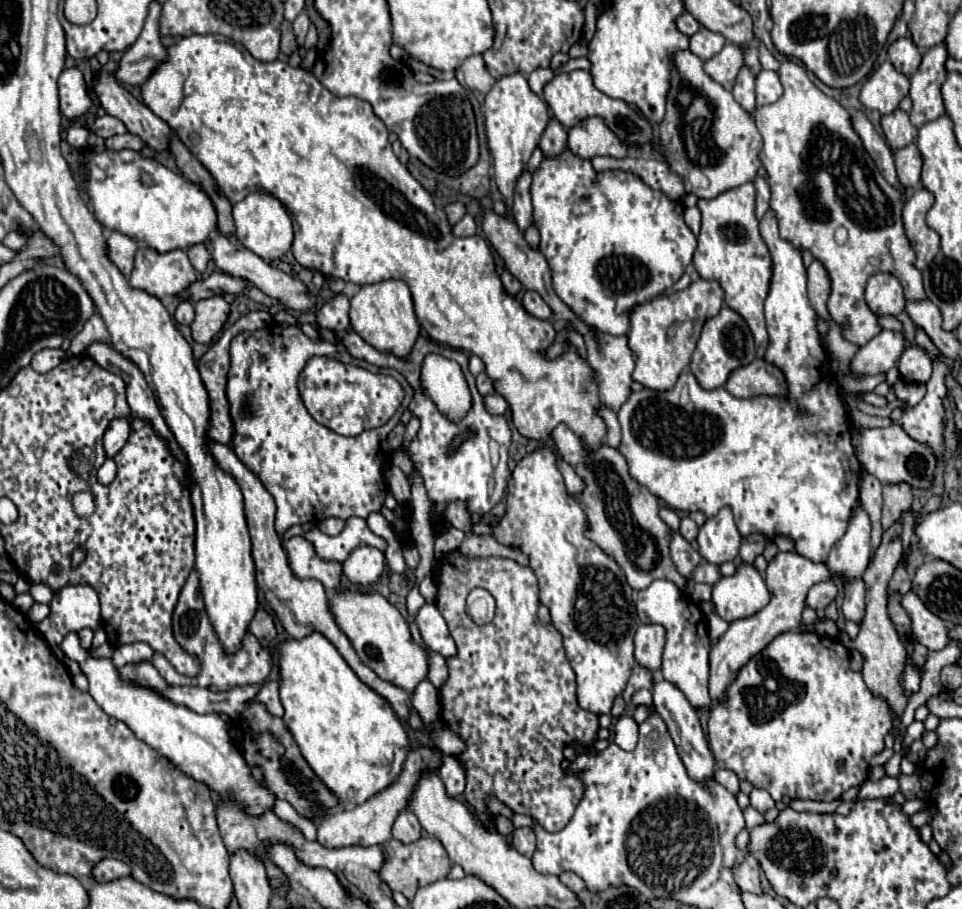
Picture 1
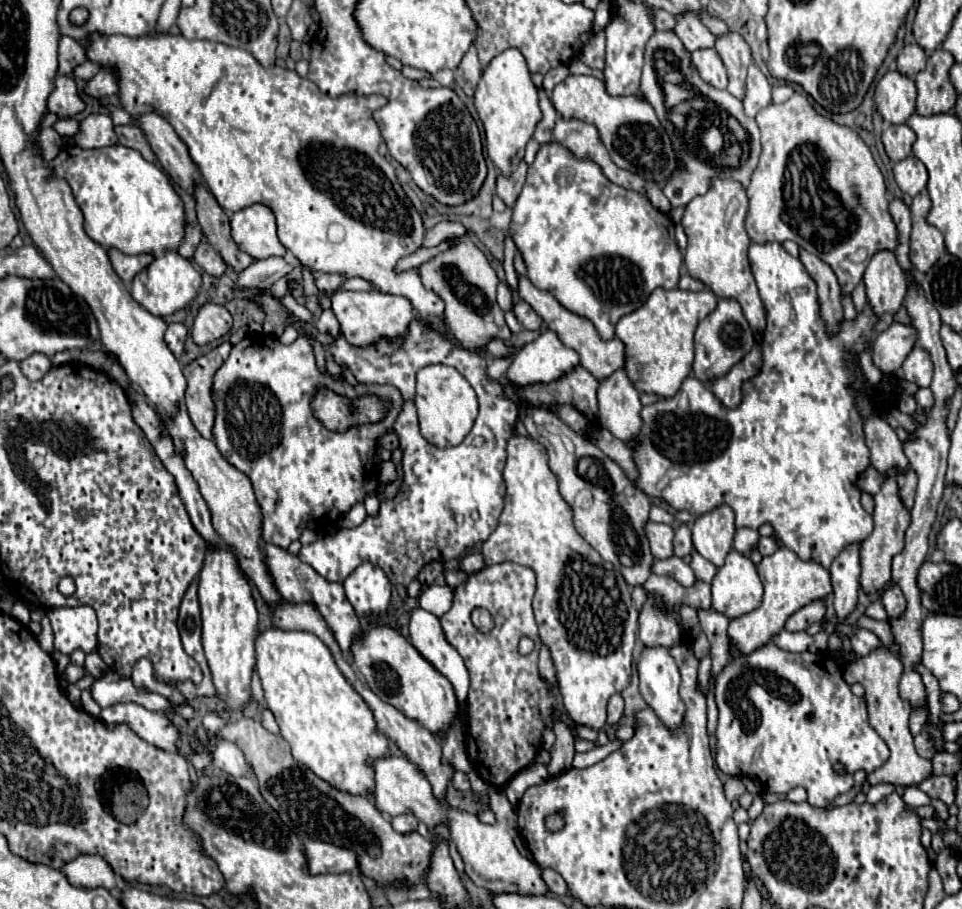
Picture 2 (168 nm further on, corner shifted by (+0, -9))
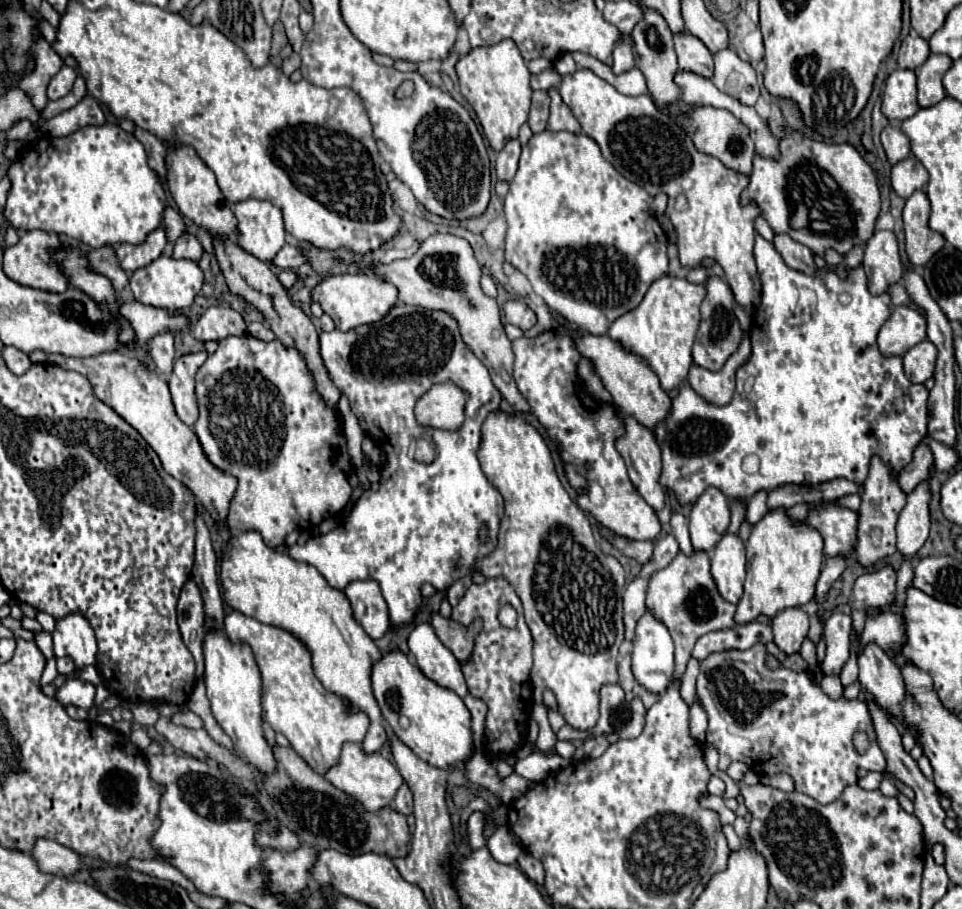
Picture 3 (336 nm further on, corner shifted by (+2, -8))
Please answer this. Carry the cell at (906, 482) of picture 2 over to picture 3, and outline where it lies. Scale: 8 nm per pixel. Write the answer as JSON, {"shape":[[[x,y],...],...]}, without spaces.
{"shape":[[[918,444],[918,446],[914,448],[914,458],[912,458],[912,462],[910,462],[906,468],[902,468],[902,470],[898,472],[898,476],[896,476],[900,488],[902,488],[906,494],[910,494],[922,480],[928,478],[928,470],[930,470],[932,462],[934,462],[934,458],[932,458],[930,448],[924,446],[924,444]]]}

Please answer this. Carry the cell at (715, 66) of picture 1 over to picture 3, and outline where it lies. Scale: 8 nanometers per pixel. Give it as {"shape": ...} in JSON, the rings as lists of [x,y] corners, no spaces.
{"shape":[[[678,34],[678,36],[674,36],[674,46],[676,46],[680,70],[694,72],[698,76],[706,76],[708,80],[712,80],[714,58],[712,58],[710,50],[696,36]]]}

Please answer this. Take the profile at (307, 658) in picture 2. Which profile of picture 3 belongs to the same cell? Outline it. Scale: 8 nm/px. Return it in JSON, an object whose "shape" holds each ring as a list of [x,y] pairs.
{"shape":[[[242,612],[228,614],[224,618],[224,630],[232,642],[246,642],[252,646],[262,676],[264,718],[276,732],[282,732],[288,738],[294,752],[302,756],[314,772],[326,774],[334,768],[344,742],[364,740],[370,726],[368,716],[364,712],[348,712],[348,704],[340,696],[334,696],[334,692],[326,692],[322,688],[322,682],[314,676],[310,652],[302,648],[302,640],[298,640],[292,632],[278,626],[260,624]]]}

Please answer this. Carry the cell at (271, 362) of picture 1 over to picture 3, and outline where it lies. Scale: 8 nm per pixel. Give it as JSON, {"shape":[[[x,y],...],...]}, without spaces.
{"shape":[[[250,334],[230,336],[200,366],[196,374],[200,416],[194,432],[208,456],[220,470],[238,478],[238,490],[230,504],[228,526],[234,536],[256,530],[266,546],[276,548],[294,530],[310,532],[322,520],[342,512],[352,496],[348,474],[354,470],[338,412],[318,396],[314,376],[306,372],[306,360],[280,340],[262,342]]]}

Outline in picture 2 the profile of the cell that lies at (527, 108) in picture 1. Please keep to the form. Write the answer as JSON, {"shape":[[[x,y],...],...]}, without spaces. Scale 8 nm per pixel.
{"shape":[[[518,49],[498,53],[484,69],[474,87],[474,105],[486,133],[486,151],[500,173],[512,173],[512,165],[524,157],[524,147],[530,141],[542,111],[538,107],[538,89],[530,79],[526,59]]]}

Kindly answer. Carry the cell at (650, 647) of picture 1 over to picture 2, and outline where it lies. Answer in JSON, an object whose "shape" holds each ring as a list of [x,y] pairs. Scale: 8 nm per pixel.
{"shape":[[[650,575],[642,587],[648,593],[648,599],[640,609],[640,641],[642,641],[642,645],[674,647],[676,643],[680,643],[684,637],[684,627],[680,623],[680,607],[682,605],[688,605],[694,609],[712,609],[710,585],[704,581],[696,581],[692,587],[682,587],[672,577]]]}

